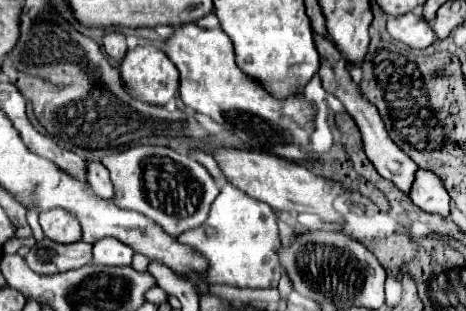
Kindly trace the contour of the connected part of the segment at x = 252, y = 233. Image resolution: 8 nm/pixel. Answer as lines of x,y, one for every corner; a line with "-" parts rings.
224,184
220,194
212,202
210,214
204,224
180,234
184,244
200,248
208,260
212,260
212,280
216,284
228,284
236,288
276,288
282,276
280,262
276,260
276,248
280,248
278,226
274,212
268,204
244,196
244,192

